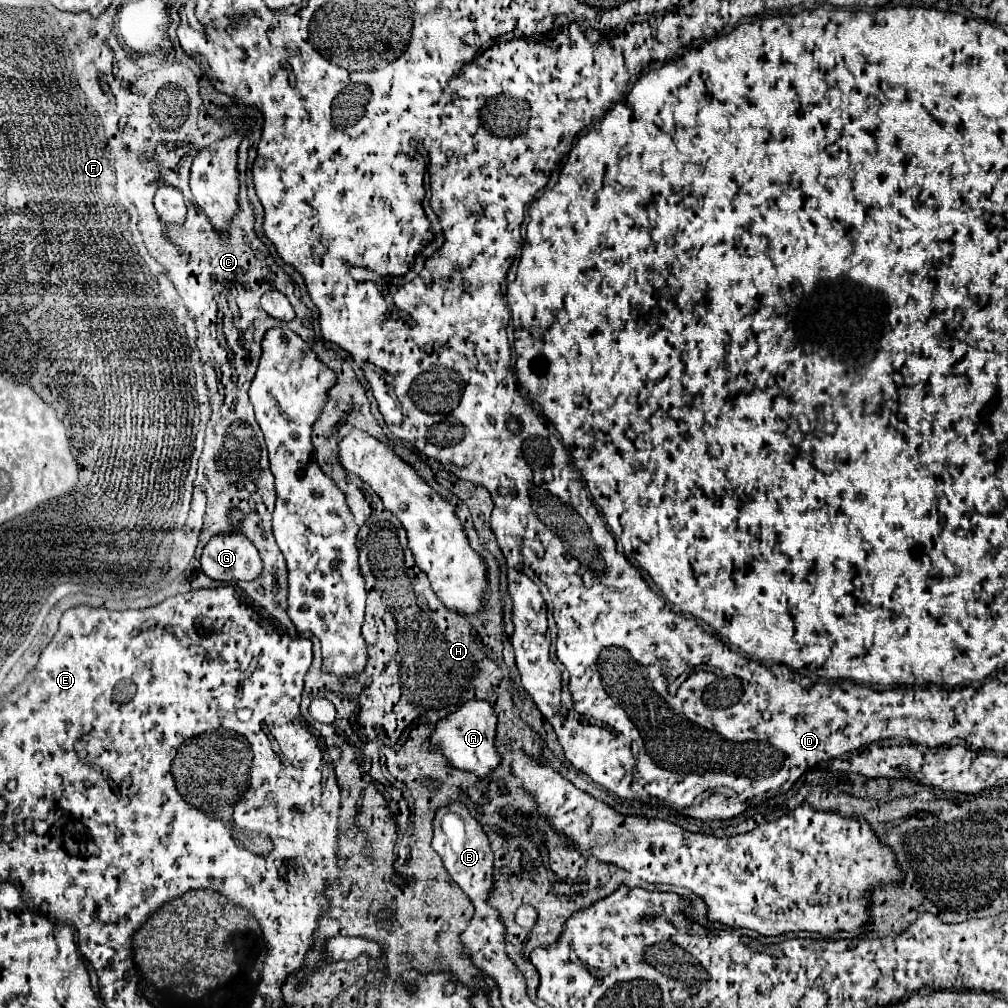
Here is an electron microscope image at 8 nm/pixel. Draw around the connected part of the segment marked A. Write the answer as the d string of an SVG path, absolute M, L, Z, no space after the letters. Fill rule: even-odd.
M471 700L471 702L465 702L457 712L437 722L431 742L441 748L449 764L453 764L455 768L471 770L479 776L485 776L493 772L501 762L501 756L495 750L495 728L497 728L497 718L491 706L481 700Z

